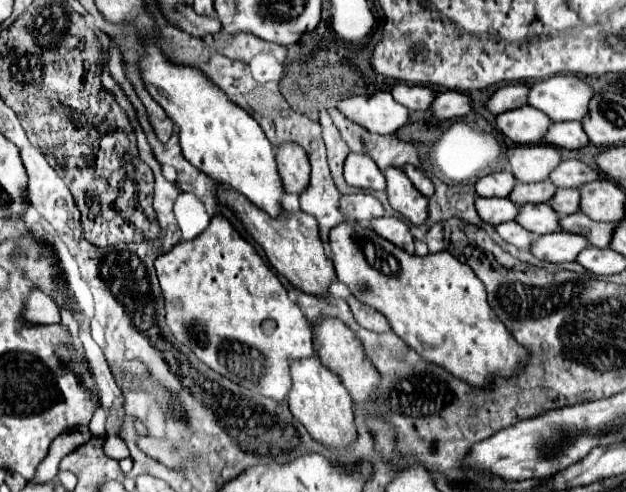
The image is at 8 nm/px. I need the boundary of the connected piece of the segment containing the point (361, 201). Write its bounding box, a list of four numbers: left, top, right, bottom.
[340,193,384,221]

